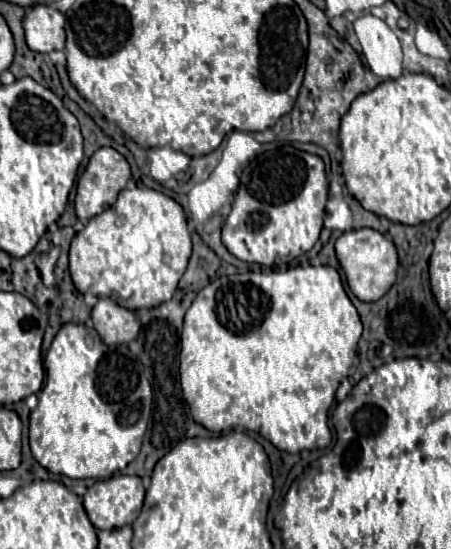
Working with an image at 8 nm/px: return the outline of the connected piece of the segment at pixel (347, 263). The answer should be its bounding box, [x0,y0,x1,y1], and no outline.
[335,228,397,302]

